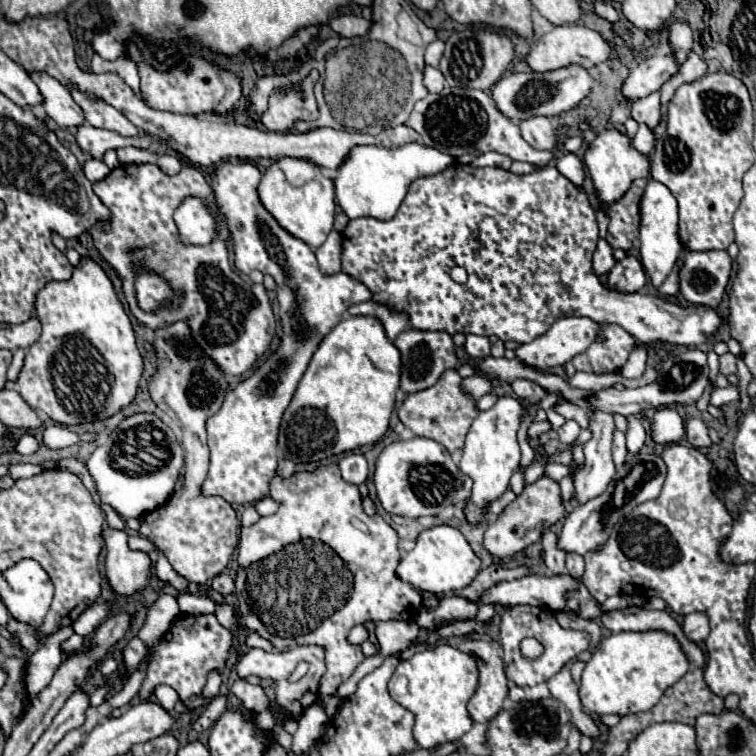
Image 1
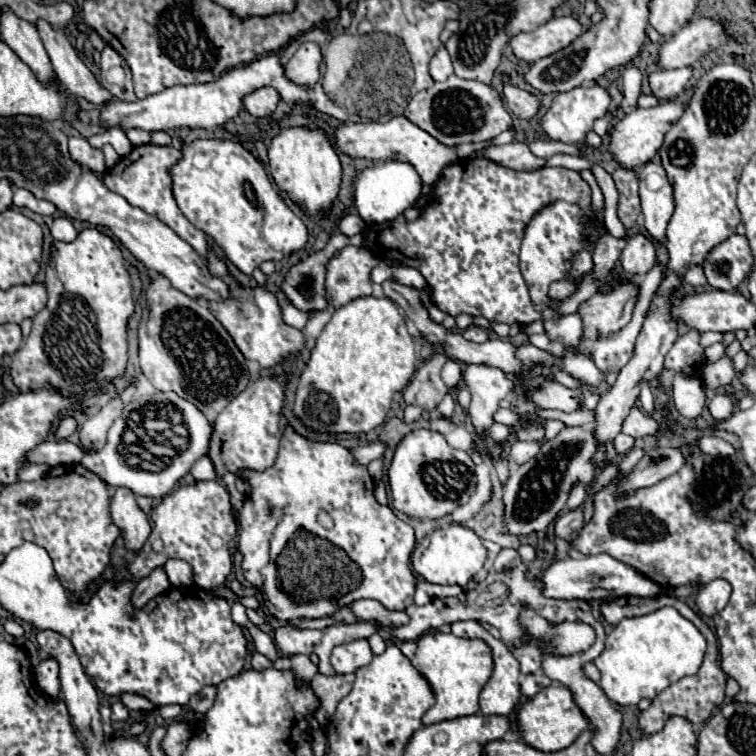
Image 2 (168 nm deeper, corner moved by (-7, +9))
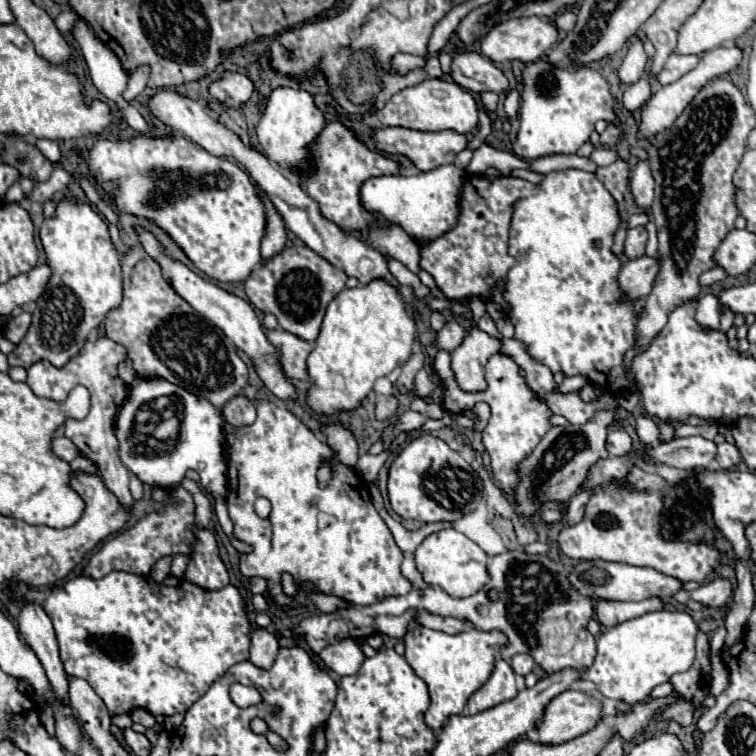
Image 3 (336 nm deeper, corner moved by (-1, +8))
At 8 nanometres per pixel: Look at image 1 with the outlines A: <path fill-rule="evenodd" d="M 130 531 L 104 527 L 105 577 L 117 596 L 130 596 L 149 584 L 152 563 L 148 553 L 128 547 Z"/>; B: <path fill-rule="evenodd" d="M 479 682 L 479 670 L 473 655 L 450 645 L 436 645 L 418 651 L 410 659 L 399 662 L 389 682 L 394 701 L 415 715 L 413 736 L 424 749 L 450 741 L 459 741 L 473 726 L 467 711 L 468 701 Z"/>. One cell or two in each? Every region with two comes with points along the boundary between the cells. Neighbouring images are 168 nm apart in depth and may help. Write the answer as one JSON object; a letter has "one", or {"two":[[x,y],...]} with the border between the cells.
{"A":"one","B":"one"}

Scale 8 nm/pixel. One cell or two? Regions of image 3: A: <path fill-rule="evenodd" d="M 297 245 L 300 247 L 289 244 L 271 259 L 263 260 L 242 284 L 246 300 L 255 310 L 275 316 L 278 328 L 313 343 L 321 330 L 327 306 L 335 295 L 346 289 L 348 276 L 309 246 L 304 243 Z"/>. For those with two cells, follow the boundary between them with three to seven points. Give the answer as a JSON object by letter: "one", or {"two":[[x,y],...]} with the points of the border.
{"A":"one"}

